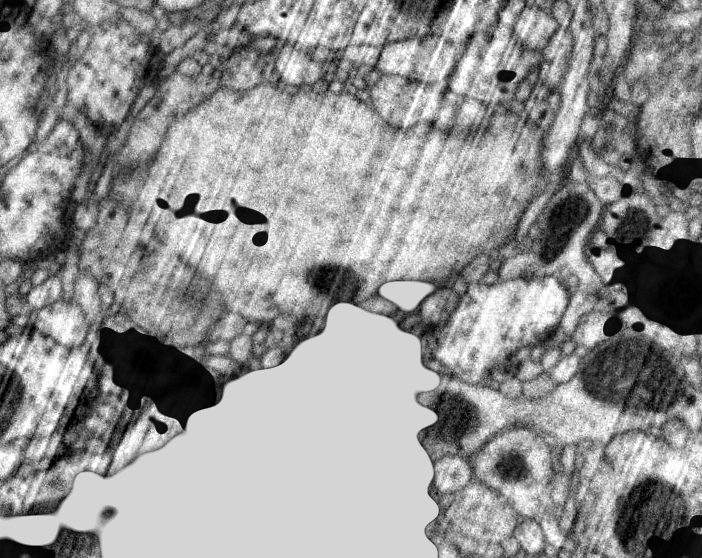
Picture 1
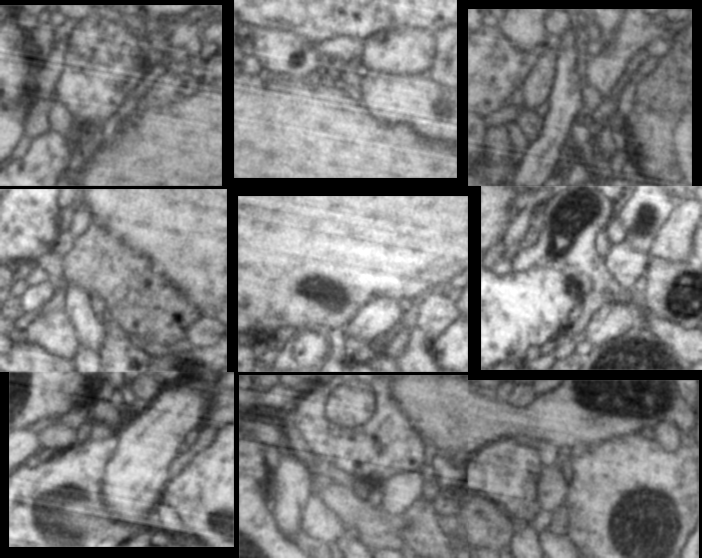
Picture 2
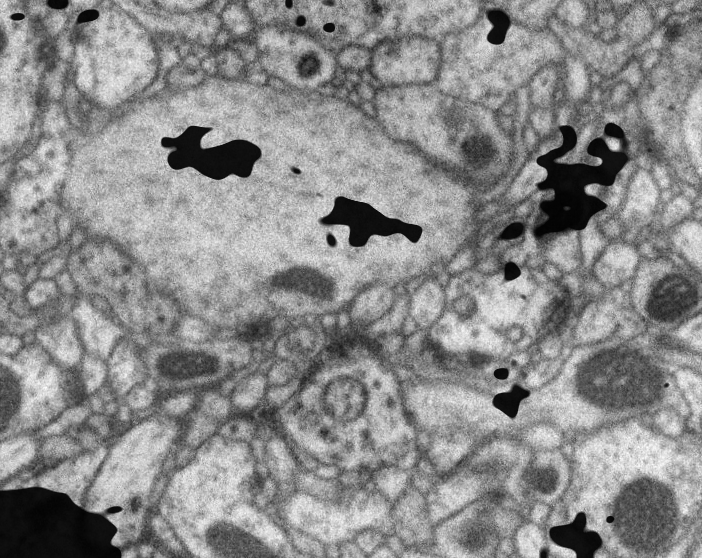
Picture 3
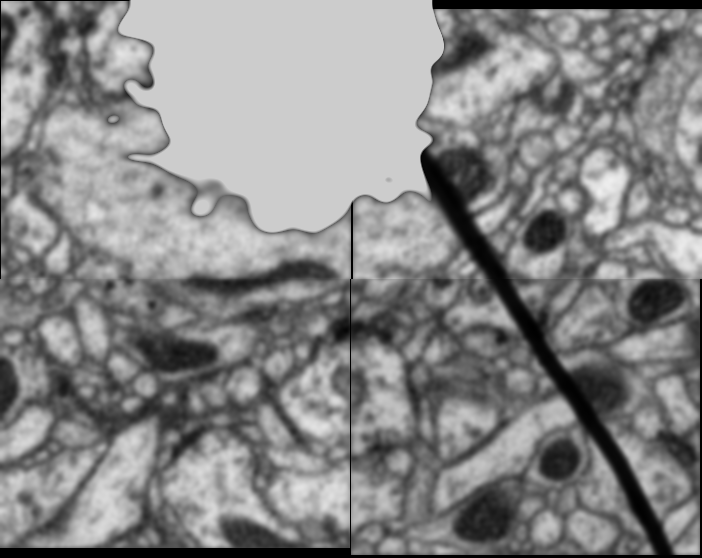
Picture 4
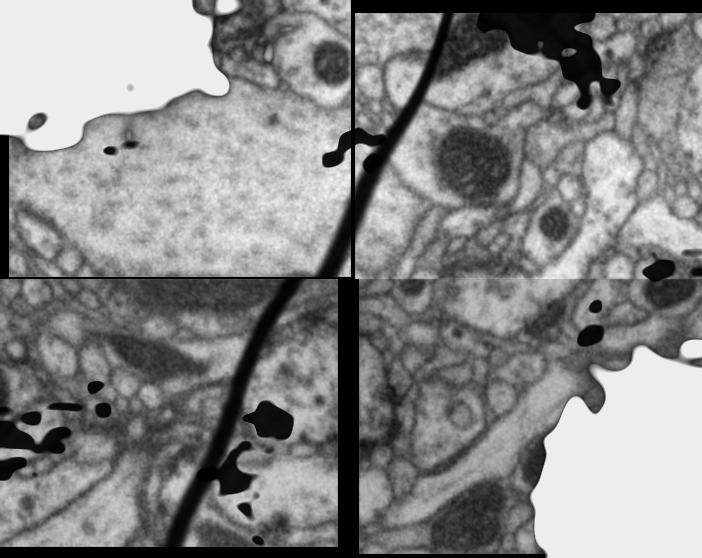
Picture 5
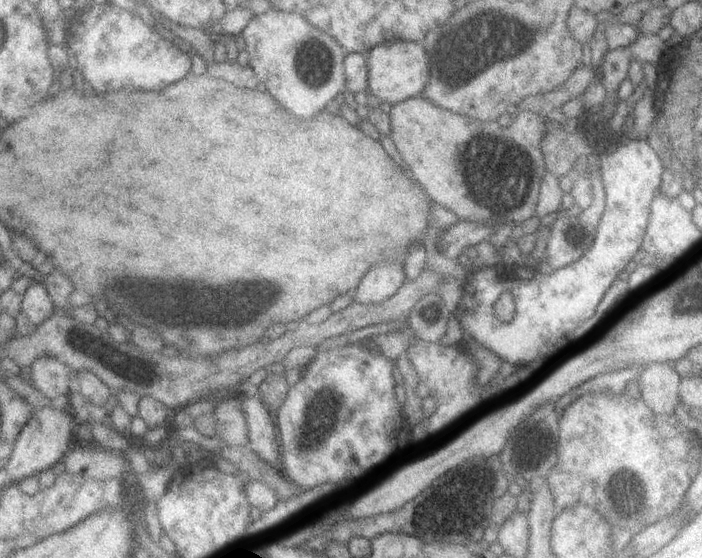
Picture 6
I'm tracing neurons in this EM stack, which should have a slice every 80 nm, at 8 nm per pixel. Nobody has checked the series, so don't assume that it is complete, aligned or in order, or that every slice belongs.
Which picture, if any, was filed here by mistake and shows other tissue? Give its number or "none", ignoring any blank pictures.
none

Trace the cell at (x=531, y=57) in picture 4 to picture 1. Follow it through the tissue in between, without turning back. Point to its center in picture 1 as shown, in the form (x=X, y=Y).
(x=487, y=66)

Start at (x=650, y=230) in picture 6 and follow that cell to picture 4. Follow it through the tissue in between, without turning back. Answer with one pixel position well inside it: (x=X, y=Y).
(x=688, y=252)

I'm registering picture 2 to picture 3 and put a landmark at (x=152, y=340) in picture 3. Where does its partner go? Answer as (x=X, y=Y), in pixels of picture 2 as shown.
(x=145, y=343)

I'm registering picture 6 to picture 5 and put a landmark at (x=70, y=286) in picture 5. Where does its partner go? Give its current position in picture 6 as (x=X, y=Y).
(x=74, y=298)

